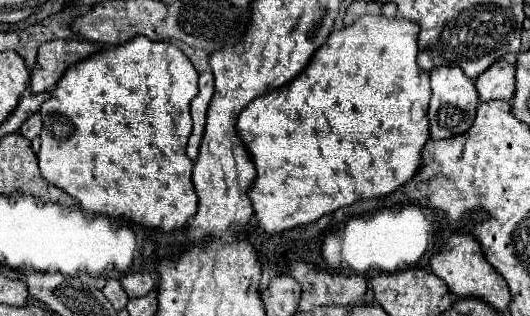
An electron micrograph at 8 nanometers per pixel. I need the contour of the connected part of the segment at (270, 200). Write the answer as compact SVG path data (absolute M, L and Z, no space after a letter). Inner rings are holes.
M363 16L359 18L353 26L341 28L341 30L333 30L325 42L325 46L321 46L311 62L307 64L307 68L293 78L289 84L281 86L275 92L269 92L257 100L253 100L241 114L237 120L237 130L239 136L243 138L245 146L249 148L249 154L253 158L253 164L257 168L257 180L253 184L253 188L249 190L249 198L253 202L255 208L255 216L259 220L259 226L267 232L267 234L277 234L277 232L285 232L303 224L311 224L317 222L321 216L325 214L333 214L335 210L349 206L357 200L365 200L365 198L383 198L391 192L395 192L399 186L403 186L409 178L413 178L423 164L423 148L429 140L429 118L427 118L427 108L429 108L429 100L431 100L431 86L429 86L429 74L425 74L419 64L417 64L417 34L419 28L417 24L405 20L405 18L387 18L387 16Z

